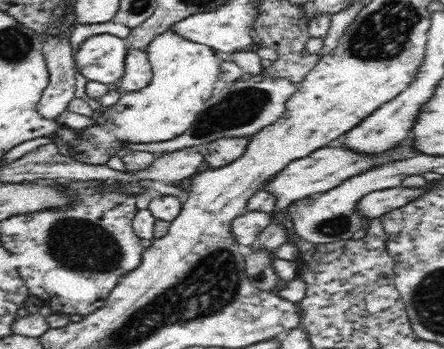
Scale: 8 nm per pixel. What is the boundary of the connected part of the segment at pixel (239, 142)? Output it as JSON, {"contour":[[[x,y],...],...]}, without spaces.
{"contour":[[[227,137],[225,139],[217,139],[216,141],[205,143],[198,147],[198,151],[203,154],[204,161],[209,165],[219,169],[225,164],[231,163],[247,149],[250,137]]]}

